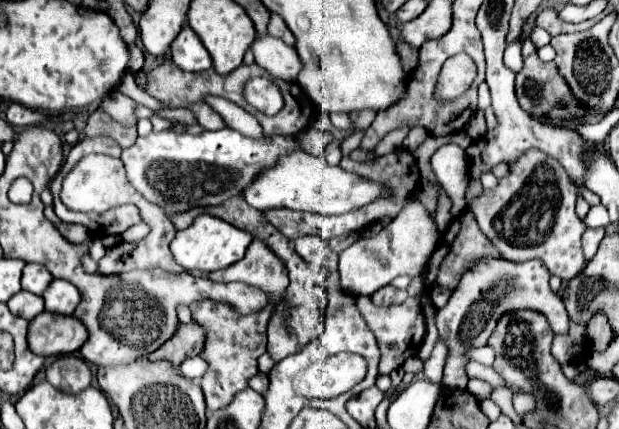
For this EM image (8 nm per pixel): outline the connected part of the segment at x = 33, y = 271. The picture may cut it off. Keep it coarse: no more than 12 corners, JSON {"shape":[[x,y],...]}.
{"shape":[[26,264],[22,288],[44,294],[52,274],[40,264]]}

